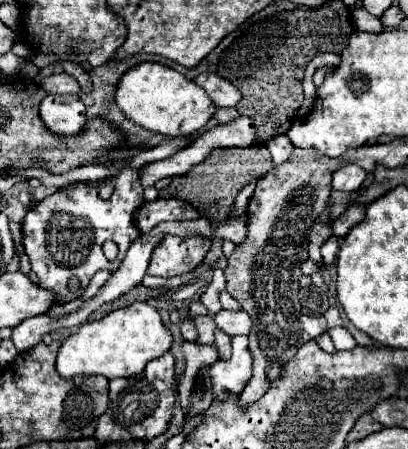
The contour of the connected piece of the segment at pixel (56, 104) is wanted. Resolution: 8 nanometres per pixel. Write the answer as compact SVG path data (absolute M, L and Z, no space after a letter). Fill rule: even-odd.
M78 94L46 96L40 104L40 116L48 130L60 136L78 134L86 124L86 106Z

